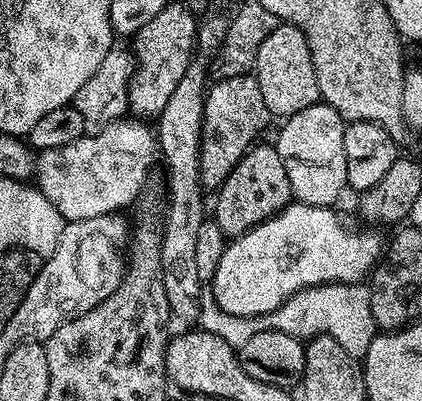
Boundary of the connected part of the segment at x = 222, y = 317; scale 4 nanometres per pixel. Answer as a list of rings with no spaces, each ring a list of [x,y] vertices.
[[[364,283],[310,286],[308,289],[303,289],[285,298],[276,309],[252,317],[239,317],[222,311],[212,298],[211,288],[204,287],[200,291],[198,325],[200,329],[205,329],[226,339],[226,343],[234,347],[244,345],[246,339],[258,335],[258,331],[270,331],[271,329],[301,339],[330,335],[330,339],[335,339],[351,357],[357,359],[363,359],[366,351],[370,351],[370,343],[378,332],[378,326],[370,307],[370,288]]]

